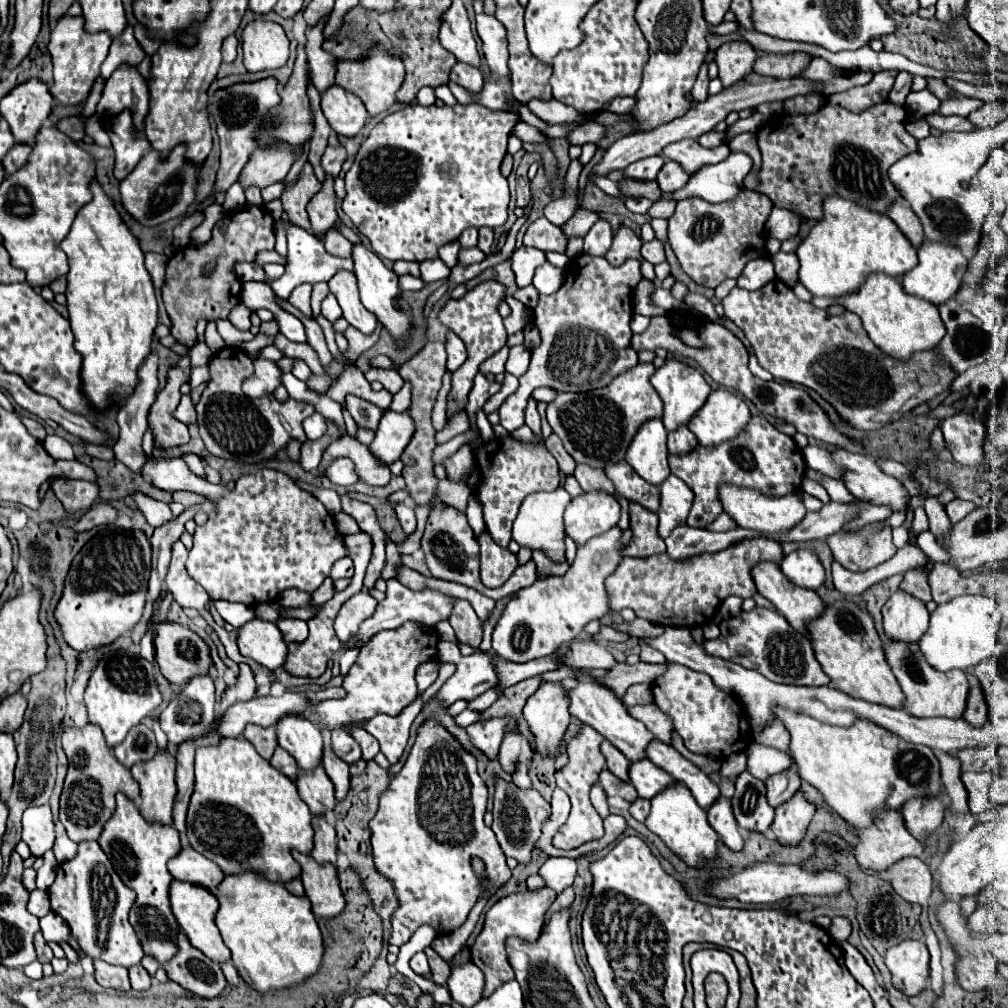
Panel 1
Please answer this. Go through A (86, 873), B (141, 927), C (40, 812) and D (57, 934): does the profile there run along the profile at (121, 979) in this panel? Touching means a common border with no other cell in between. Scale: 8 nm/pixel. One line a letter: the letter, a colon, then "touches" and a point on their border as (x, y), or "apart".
A: touches (111, 963)
B: apart
C: apart
D: apart

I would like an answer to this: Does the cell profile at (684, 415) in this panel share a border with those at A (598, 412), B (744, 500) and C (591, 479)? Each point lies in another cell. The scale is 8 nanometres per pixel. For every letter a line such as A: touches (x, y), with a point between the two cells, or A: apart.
A: touches (656, 392)
B: apart
C: apart

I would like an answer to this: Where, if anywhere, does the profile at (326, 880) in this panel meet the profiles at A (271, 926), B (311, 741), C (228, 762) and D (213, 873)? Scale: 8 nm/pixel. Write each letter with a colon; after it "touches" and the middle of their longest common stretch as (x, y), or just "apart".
A: touches (311, 907)
B: apart
C: touches (297, 860)
D: apart

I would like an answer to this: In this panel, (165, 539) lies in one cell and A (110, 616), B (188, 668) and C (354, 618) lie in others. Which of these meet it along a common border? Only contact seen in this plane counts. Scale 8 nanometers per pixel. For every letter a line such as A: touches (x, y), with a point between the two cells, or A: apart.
A: touches (150, 570)
B: apart
C: apart

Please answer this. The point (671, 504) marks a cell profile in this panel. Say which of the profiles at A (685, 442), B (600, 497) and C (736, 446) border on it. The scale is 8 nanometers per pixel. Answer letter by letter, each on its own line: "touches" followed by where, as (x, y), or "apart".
A: apart
B: apart
C: touches (689, 488)

